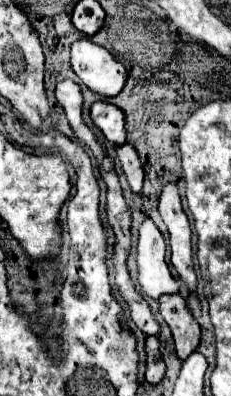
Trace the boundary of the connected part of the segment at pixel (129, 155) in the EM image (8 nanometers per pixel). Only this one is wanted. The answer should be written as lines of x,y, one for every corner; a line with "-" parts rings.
123,144
123,146
117,146
117,156
121,160
121,168
127,176
127,182
131,186
131,190
137,194
141,190
141,184
143,184
143,168
141,168
141,160
135,152
133,146
129,144

